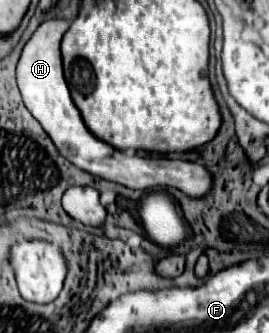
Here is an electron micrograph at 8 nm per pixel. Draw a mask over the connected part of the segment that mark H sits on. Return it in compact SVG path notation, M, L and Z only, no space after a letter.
M61 19L41 23L39 29L23 47L21 59L17 63L17 85L23 95L23 103L25 107L29 107L31 115L41 123L41 127L45 127L45 133L53 139L53 143L57 143L57 149L61 151L61 155L65 155L65 159L69 159L75 167L81 167L83 171L89 171L93 175L99 175L113 183L121 183L131 189L151 189L161 185L161 187L177 187L191 197L205 195L205 191L209 191L211 177L201 163L183 161L183 159L149 157L149 155L143 157L135 151L123 153L111 147L109 143L101 141L99 137L91 135L91 131L83 123L83 117L77 105L71 99L67 81L63 77L59 43L67 27L69 23Z

